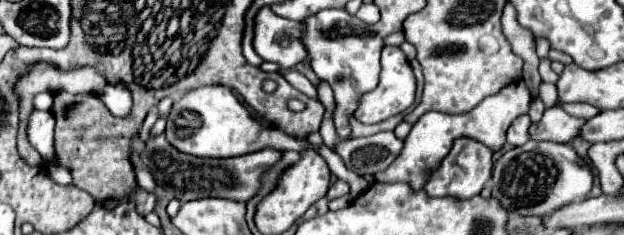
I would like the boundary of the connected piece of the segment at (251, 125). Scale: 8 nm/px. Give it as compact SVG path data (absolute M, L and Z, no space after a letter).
M201 86L195 90L189 90L179 98L179 102L173 104L169 118L167 118L167 128L165 128L167 140L181 152L193 154L193 156L203 156L203 158L231 158L231 156L241 156L241 154L251 154L263 148L275 148L275 150L304 150L311 148L320 154L328 163L332 174L339 179L346 181L350 186L350 194L357 198L369 187L367 181L349 170L341 157L329 149L326 145L315 146L307 139L295 140L285 134L281 134L277 128L257 122L253 114L233 96L233 92L227 86Z

